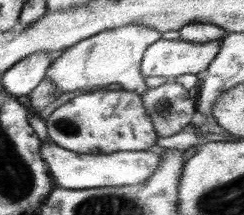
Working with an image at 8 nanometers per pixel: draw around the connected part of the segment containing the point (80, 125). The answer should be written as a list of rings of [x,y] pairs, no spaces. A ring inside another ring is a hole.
[[[97,89],[80,94],[56,108],[44,124],[52,142],[82,154],[143,151],[154,146],[159,137],[144,109],[142,95],[124,89]]]

